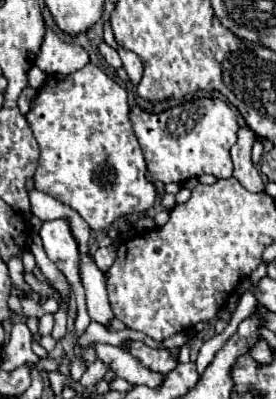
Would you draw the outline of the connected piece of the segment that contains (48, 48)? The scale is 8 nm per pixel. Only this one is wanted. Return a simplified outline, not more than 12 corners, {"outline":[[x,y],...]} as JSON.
{"outline":[[46,25],[36,65],[48,75],[74,73],[90,61],[78,43]]}

